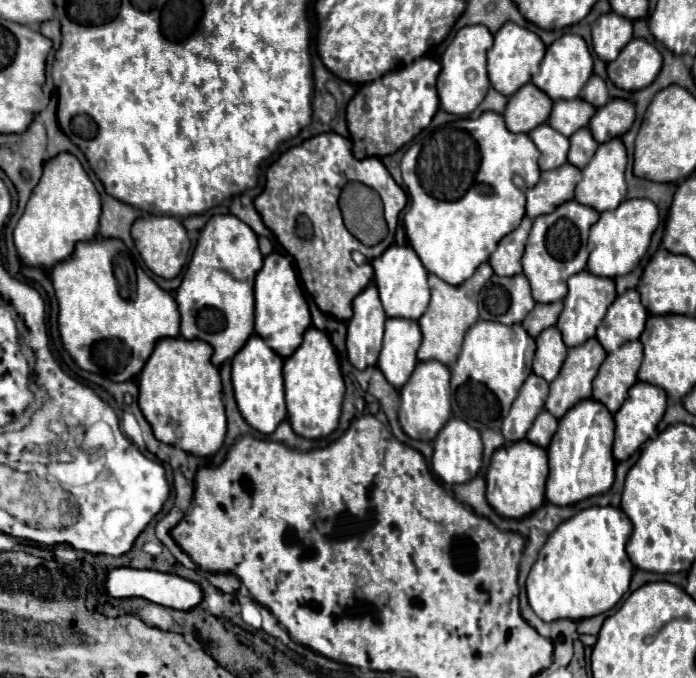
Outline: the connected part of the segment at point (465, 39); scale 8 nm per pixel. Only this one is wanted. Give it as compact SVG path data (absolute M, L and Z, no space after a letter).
M466 26L460 28L446 48L442 56L442 72L438 76L438 96L440 96L440 108L452 114L470 114L476 110L476 106L484 100L490 80L486 72L486 52L492 46L492 34L488 28L478 26Z

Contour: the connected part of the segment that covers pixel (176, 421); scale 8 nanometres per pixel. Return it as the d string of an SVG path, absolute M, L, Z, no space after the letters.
M182 336L162 338L142 368L138 382L138 404L154 436L198 456L216 454L226 436L220 372L210 362L210 356L212 346L204 340L186 340Z

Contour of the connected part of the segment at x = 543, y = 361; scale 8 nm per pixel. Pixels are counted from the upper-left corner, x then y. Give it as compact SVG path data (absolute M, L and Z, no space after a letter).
M550 326L540 332L536 338L536 356L534 356L534 374L542 376L544 380L552 382L554 376L558 376L562 360L566 358L566 344L562 342L562 334L556 326Z

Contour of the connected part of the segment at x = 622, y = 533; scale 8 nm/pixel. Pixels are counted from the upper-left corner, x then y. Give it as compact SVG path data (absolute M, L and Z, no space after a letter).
M590 506L586 510L580 510L570 520L564 520L550 534L526 580L528 602L536 612L536 616L540 616L546 622L558 618L568 618L576 622L612 610L620 602L620 598L628 592L630 578L634 572L634 566L626 554L626 542L630 534L632 534L632 524L628 516L614 506Z

